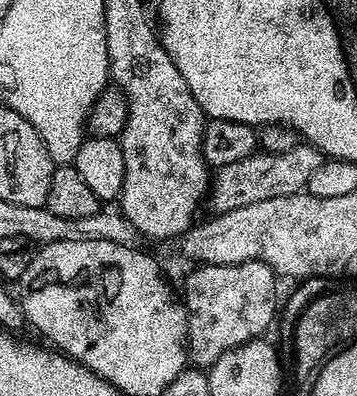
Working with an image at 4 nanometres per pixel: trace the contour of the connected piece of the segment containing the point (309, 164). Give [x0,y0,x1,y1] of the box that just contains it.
[208,144,323,214]

